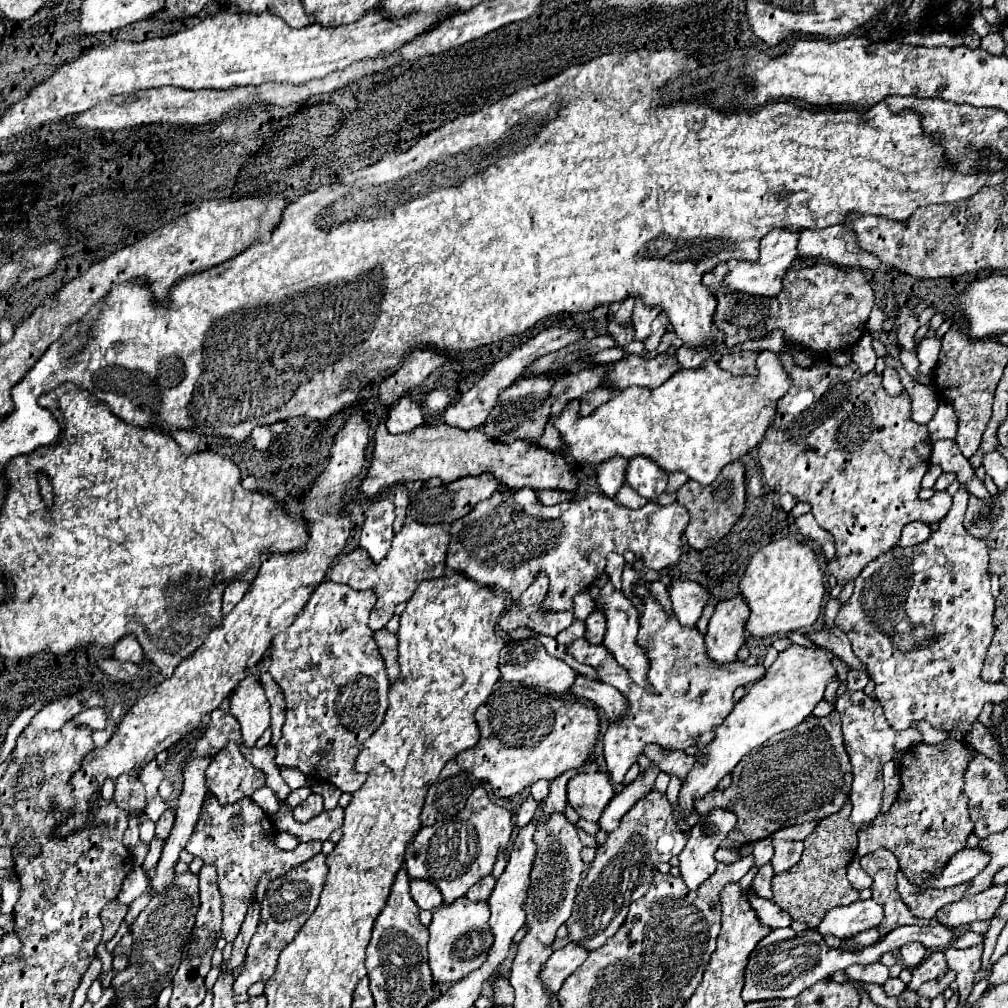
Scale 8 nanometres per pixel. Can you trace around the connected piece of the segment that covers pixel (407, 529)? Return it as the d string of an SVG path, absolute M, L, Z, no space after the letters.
M419 522L403 524L403 528L393 536L393 546L381 562L373 562L361 548L343 554L331 572L331 582L349 584L355 590L373 590L377 594L377 606L371 610L369 628L381 630L393 618L395 606L407 602L415 588L429 578L441 578L445 574L445 556L449 544L449 526L433 524L425 526Z

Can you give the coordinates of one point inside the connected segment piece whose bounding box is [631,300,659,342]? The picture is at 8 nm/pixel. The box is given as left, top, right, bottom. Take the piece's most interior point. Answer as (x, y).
(642, 317)

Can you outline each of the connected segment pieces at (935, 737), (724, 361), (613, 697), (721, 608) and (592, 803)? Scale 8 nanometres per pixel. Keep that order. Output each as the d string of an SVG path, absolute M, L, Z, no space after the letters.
M917 722L917 724L913 724L915 728L919 728L921 732L923 732L923 742L925 744L937 744L937 742L943 742L943 740L947 740L949 738L949 734L951 732L941 732L941 730L935 730L931 724L927 724L927 722Z
M743 350L743 352L721 356L719 366L723 370L729 370L731 374L753 374L755 372L755 358L757 358L757 352Z
M579 674L575 678L575 684L571 686L571 692L577 698L587 698L595 706L599 706L609 720L613 716L621 716L621 712L627 710L627 700L623 698L623 694L617 688L605 682L599 682L595 678L587 678Z
M743 596L717 602L705 636L707 654L715 664L727 664L737 658L737 650L745 644L745 624L747 602Z
M603 772L577 774L567 786L567 802L581 818L589 822L597 822L603 814L603 808L607 808L607 804L615 796L613 786Z

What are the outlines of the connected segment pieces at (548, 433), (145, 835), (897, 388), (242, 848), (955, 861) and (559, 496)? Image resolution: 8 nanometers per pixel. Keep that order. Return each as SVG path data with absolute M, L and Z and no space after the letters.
M549 422L547 424L547 428L545 428L545 434L541 436L541 440L537 440L537 444L539 446L543 446L545 450L559 450L561 446L563 446L563 438L561 438L561 432L553 426L553 422Z
M141 816L141 840L143 842L151 842L151 838L155 836L155 822L147 820L147 816Z
M895 368L883 370L883 386L889 394L901 394L903 392L903 386L901 386L901 380L899 380L899 374Z
M207 796L203 802L201 820L187 842L187 850L193 856L203 858L205 864L217 866L219 888L223 896L223 938L233 942L243 924L245 912L249 908L253 890L265 872L271 872L273 878L281 876L289 868L311 860L321 852L321 842L299 844L295 850L279 850L271 834L271 818L251 800L243 798L233 806L221 806L213 796Z
M963 848L949 860L949 864L943 868L943 872L937 878L927 880L925 884L921 884L921 888L927 888L927 886L949 888L949 886L965 884L973 880L987 866L987 860L991 858L981 848Z
M539 490L539 492L537 492L537 498L539 498L539 502L545 504L545 506L555 506L555 504L559 504L559 502L571 500L573 494L563 492L563 490Z

